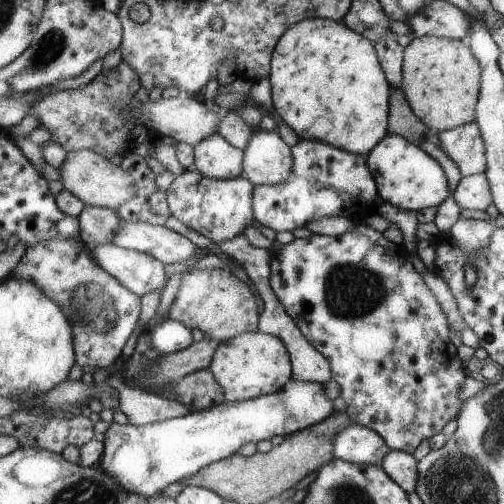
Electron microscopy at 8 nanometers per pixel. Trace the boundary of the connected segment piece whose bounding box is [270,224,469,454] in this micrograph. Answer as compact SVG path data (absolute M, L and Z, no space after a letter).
M367 224L356 225L341 236L313 234L307 239L294 239L283 245L272 255L270 283L294 323L331 363L332 379L341 388L340 396L347 406L346 411L350 414L353 424L357 423L377 431L391 449L413 454L425 438L430 439L440 433L447 426L447 422L451 422L461 412L460 408L465 401L461 398L460 392L464 389L464 382L469 374L465 368L466 362L459 358L457 348L453 347L447 313L437 300L437 295L429 288L424 276L415 270L409 257L402 244L398 245L387 240L381 231Z

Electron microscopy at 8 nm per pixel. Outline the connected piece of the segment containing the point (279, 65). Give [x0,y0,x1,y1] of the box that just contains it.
[267,17,393,156]

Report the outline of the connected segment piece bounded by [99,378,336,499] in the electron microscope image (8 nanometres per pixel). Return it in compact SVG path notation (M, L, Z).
M293 378L293 380L289 381L288 384L285 385L285 388L283 390L280 390L275 394L263 395L262 397L247 399L244 401L231 402L226 400L225 402L211 407L210 409L205 409L202 411L192 411L185 416L167 419L166 421L161 421L158 423L149 423L146 425L135 426L132 424L122 425L118 424L117 422L113 422L110 424L109 428L105 432L104 443L106 446L106 451L99 467L108 475L111 475L134 498L137 496L142 496L147 499L153 499L154 497L161 495L161 492L163 492L163 490L165 490L165 488L167 488L167 486L169 486L169 484L171 484L172 482L179 482L182 478L185 478L186 476L198 473L204 466L213 464L218 460L234 455L237 450L241 448L241 446L245 446L245 444L249 444L249 442L257 446L257 444L259 444L261 441L271 440L273 436L291 436L296 432L308 429L310 426L325 421L335 412L335 408L333 408L333 400L331 400L331 398L329 398L329 396L325 394L325 388L323 388L323 384L313 381L298 381L297 379Z

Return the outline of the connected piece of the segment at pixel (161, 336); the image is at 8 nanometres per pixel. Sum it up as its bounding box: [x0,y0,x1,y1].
[150,317,195,355]

